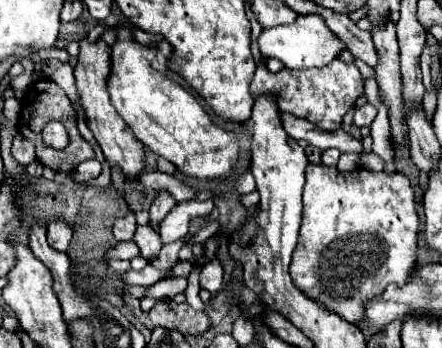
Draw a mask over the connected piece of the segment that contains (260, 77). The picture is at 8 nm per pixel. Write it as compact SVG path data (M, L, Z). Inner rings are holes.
M332 60L324 68L310 68L310 70L290 70L282 68L280 72L272 74L268 72L266 64L262 62L252 78L250 84L252 98L260 98L264 94L270 94L276 98L276 104L280 112L290 112L298 118L304 118L322 130L336 130L342 124L342 118L348 110L354 108L356 98L364 94L364 78L360 70L350 62Z

